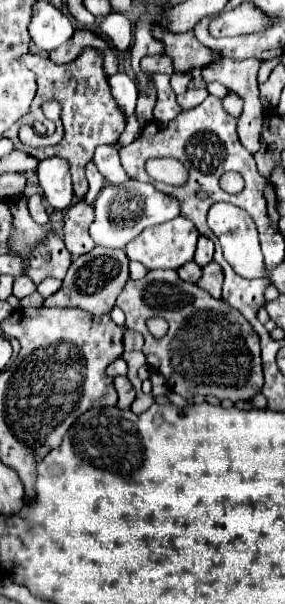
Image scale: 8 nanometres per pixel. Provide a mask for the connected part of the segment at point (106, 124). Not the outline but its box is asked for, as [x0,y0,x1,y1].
[21,47,127,199]

